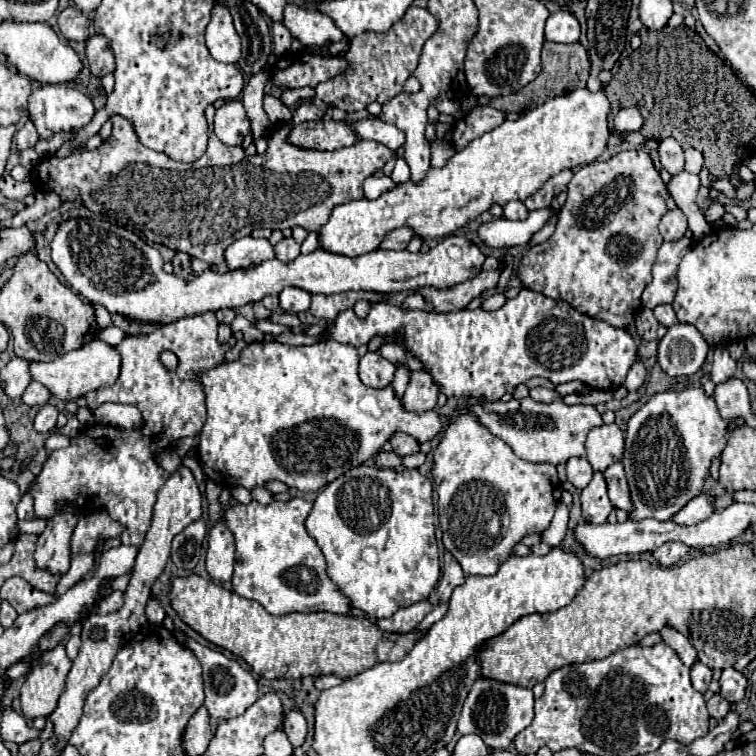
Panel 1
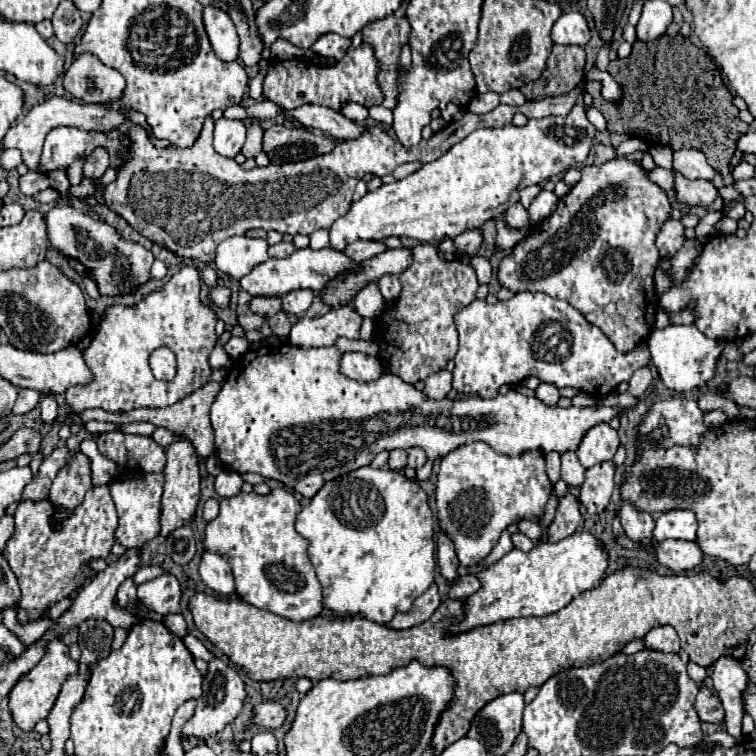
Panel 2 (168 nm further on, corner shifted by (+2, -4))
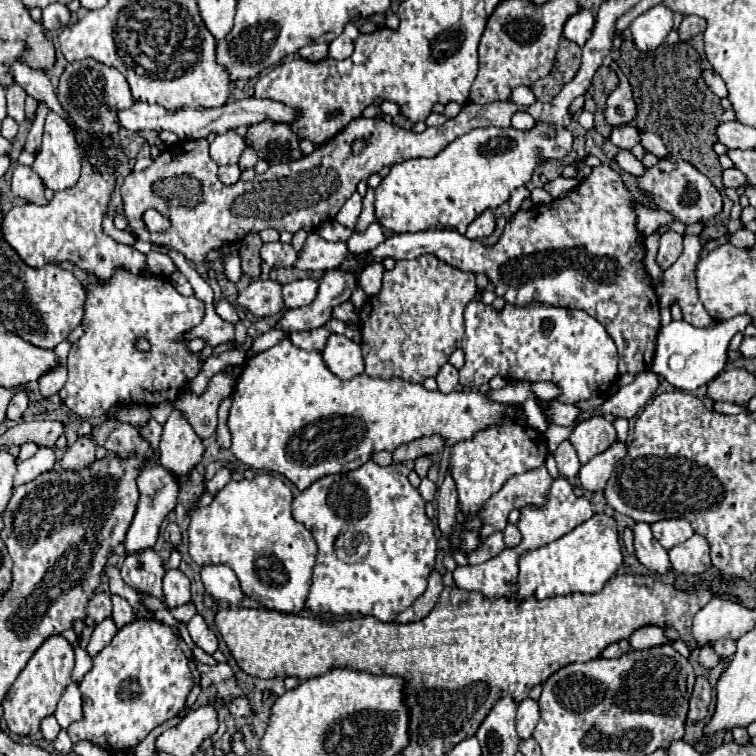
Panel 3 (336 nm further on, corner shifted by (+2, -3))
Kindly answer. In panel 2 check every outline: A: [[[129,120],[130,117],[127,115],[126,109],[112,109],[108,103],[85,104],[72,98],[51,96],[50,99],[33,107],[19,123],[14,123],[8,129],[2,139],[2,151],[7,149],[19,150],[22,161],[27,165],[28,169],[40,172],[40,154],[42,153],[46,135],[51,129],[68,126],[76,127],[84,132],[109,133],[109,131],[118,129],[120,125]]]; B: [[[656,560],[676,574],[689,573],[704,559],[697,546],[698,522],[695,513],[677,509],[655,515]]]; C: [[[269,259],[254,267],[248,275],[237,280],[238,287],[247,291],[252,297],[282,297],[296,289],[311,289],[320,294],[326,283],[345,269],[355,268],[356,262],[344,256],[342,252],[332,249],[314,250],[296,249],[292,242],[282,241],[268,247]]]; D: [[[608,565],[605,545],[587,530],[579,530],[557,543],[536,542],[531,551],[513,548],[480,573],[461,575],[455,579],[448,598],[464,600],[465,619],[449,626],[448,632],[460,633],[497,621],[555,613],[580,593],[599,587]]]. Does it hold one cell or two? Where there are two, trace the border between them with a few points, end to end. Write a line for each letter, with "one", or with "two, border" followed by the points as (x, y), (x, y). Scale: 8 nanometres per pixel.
A: one
B: two, border (695, 541), (667, 538), (656, 542)
C: two, border (296, 250), (288, 256), (269, 258)
D: two, border (476, 574), (480, 587), (464, 600)

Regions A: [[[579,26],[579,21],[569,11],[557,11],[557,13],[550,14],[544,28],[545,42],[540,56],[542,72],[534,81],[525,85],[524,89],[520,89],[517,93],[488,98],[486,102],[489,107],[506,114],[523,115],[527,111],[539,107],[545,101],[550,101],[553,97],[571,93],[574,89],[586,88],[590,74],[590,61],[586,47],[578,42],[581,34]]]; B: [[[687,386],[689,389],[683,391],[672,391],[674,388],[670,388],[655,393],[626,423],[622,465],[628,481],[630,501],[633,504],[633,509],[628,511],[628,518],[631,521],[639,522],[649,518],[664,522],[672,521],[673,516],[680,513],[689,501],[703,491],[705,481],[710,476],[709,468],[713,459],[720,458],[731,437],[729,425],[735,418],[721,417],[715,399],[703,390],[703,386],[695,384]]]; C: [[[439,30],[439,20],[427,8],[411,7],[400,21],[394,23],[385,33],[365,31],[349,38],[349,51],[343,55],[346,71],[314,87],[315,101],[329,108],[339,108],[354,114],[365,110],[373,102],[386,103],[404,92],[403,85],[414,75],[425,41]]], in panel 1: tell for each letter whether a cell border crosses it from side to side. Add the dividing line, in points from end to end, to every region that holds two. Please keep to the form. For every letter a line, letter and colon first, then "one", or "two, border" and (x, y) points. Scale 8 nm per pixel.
A: two, border (545, 40), (564, 43), (577, 42)
B: one
C: one

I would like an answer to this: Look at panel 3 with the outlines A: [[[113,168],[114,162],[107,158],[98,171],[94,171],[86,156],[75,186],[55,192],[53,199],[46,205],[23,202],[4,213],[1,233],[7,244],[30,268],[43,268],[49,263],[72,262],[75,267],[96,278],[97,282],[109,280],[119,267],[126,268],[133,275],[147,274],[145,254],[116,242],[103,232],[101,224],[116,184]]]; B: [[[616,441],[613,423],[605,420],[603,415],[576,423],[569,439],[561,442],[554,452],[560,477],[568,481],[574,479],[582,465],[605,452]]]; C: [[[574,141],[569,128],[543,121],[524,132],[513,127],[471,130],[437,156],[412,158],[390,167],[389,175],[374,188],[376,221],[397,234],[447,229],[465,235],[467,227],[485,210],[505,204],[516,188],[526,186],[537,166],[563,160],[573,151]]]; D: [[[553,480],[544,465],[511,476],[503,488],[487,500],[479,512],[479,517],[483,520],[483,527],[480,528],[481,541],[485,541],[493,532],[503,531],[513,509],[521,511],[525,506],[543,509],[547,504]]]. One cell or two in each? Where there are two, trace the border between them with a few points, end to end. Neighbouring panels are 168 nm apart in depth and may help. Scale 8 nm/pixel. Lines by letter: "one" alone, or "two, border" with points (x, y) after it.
A: one
B: two, border (569, 439), (568, 441), (574, 448), (581, 465)
C: one
D: one

